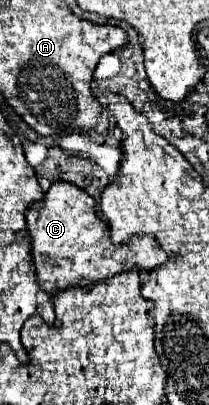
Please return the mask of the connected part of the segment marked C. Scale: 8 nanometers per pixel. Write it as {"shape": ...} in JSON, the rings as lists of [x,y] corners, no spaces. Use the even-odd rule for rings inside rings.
{"shape":[[[54,182],[44,194],[44,200],[28,208],[26,224],[32,238],[36,278],[46,294],[54,296],[74,286],[92,286],[132,268],[152,272],[168,260],[152,236],[132,238],[126,246],[112,244],[108,224],[98,218],[94,206],[94,198],[78,186],[70,182]]]}

